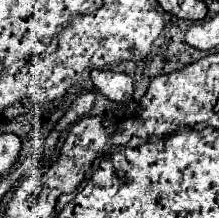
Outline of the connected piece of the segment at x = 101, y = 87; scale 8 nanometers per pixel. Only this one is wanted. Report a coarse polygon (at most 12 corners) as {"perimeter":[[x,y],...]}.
{"perimeter":[[93,70],[95,88],[113,102],[133,96],[133,80],[111,70]]}

